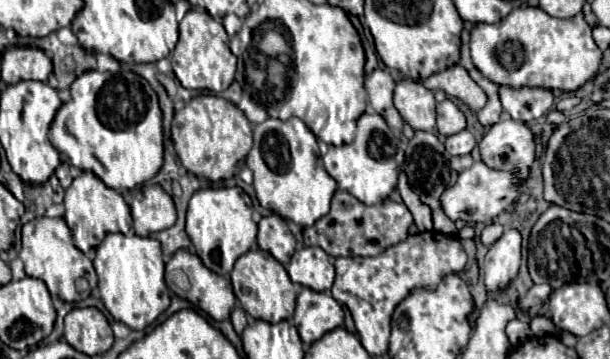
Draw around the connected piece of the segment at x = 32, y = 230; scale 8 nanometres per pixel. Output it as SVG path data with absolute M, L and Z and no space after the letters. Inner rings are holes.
M41 217L39 221L33 219L33 221L25 223L23 225L23 249L21 249L19 257L25 263L25 273L29 277L45 281L49 293L61 297L63 301L73 303L73 301L81 299L79 291L75 289L75 281L79 277L85 277L91 289L97 286L97 274L93 262L81 251L77 251L77 247L73 245L73 239L71 239L71 231L63 217L55 217L55 219Z

